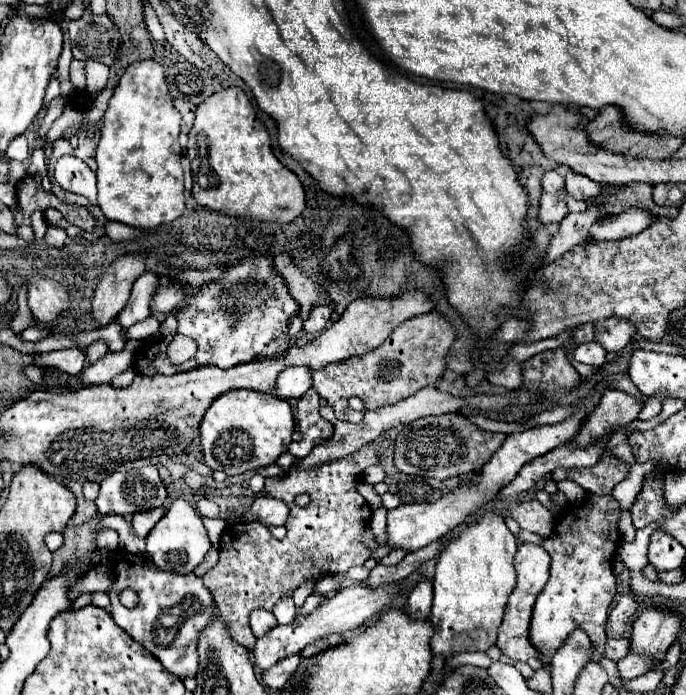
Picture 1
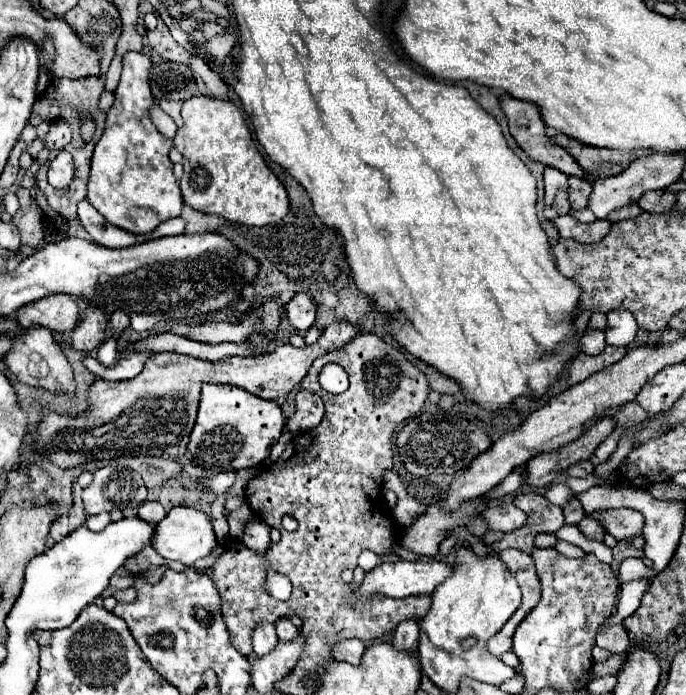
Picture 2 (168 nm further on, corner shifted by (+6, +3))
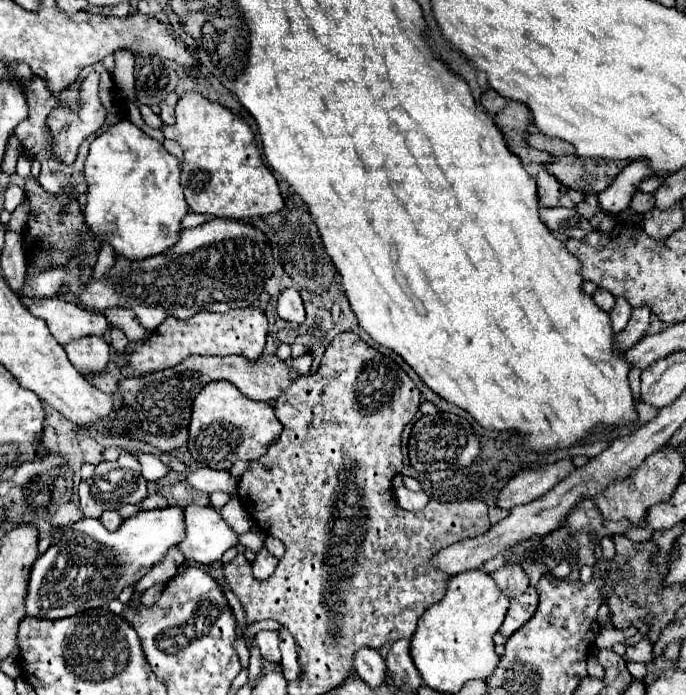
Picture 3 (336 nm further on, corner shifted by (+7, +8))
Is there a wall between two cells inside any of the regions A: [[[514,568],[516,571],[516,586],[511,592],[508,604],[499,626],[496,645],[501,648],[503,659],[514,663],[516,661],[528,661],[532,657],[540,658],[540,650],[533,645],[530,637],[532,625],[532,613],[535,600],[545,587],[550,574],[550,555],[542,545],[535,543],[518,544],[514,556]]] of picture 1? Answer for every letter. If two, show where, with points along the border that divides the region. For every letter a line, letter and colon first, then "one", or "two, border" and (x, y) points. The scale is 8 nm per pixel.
A: one

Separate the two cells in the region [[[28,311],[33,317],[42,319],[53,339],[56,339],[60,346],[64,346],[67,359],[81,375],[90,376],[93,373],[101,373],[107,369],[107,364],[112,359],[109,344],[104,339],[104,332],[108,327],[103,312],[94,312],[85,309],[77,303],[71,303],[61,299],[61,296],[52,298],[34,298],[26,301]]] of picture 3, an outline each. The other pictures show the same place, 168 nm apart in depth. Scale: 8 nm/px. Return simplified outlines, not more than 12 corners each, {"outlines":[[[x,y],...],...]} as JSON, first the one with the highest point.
{"outlines":[[[61,296],[26,301],[60,346],[103,336],[102,311],[89,311]],[[88,335],[64,349],[81,375],[105,371],[112,359],[104,336]]]}

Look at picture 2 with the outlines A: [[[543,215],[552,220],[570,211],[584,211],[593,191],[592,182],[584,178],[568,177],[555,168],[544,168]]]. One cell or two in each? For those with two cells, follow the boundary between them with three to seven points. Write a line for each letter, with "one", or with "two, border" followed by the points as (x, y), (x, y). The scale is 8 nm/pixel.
A: two, border (568, 177), (568, 201), (572, 210)

